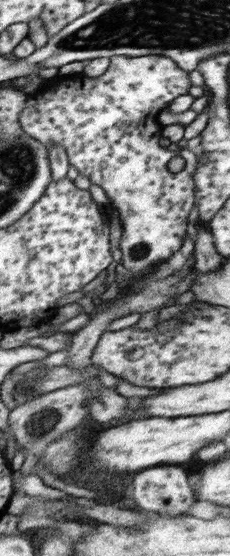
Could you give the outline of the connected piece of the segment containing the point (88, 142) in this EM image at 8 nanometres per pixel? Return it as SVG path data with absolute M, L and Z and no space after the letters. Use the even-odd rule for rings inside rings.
M116 55L112 58L112 66L108 73L102 75L102 77L84 77L84 87L77 83L70 83L71 76L64 76L61 74L53 73L53 81L50 80L46 88L38 90L30 97L30 101L26 104L26 110L22 112L22 125L25 128L25 133L30 134L33 138L40 139L42 143L46 144L46 147L52 148L53 145L62 145L68 152L70 163L72 163L82 175L87 176L92 183L100 185L104 191L106 191L109 197L110 207L112 211L120 215L123 226L123 236L120 242L120 248L123 253L122 264L131 273L132 278L136 278L137 281L140 277L152 273L150 269L160 263L160 261L166 261L176 249L180 249L180 245L184 243L184 233L186 233L186 217L194 205L194 173L196 173L196 163L198 162L197 150L188 150L184 148L182 151L172 151L168 148L162 147L159 144L162 139L163 126L158 121L158 114L164 106L168 106L169 103L180 97L180 95L188 94L188 90L192 86L192 83L188 81L188 73L177 67L175 60L159 56L159 55L145 55L142 57L128 57L127 55ZM181 156L185 159L185 166L182 171L173 173L168 170L168 162L172 157Z

